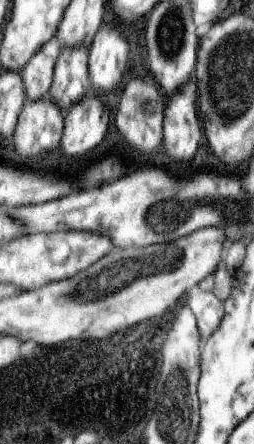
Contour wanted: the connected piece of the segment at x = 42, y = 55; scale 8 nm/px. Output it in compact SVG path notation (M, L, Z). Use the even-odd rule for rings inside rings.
M53 36L25 63L20 75L27 102L47 96L59 51L60 44Z

